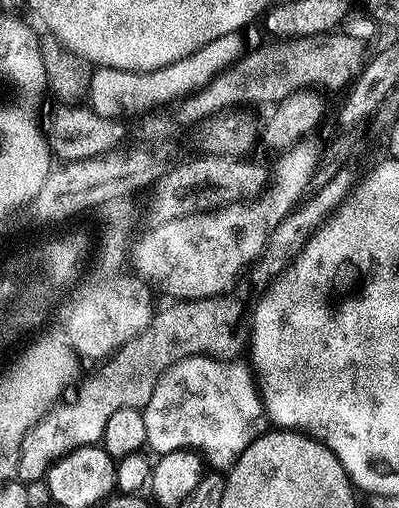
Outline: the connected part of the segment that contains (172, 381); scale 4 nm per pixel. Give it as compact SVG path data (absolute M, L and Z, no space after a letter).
M186 358L170 366L160 376L157 388L153 388L149 404L142 409L147 446L155 449L156 455L168 454L174 450L193 450L201 455L212 471L229 470L241 452L253 440L266 433L269 426L254 373L246 363L241 363L239 360L222 358Z

